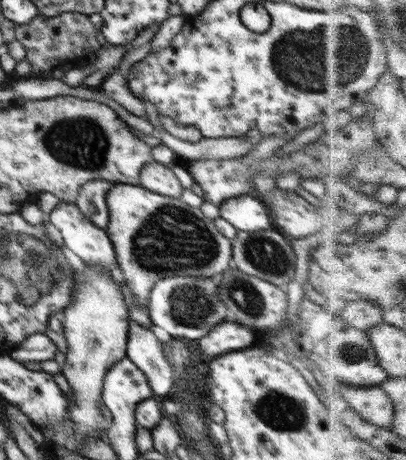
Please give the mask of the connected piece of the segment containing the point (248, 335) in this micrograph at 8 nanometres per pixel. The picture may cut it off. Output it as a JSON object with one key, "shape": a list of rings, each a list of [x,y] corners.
{"shape":[[[231,320],[224,321],[218,324],[210,333],[206,333],[204,337],[200,338],[200,351],[206,355],[206,358],[216,358],[223,354],[243,350],[244,348],[250,348],[256,341],[256,345],[259,339],[256,339],[257,330],[240,325],[238,322]]]}

